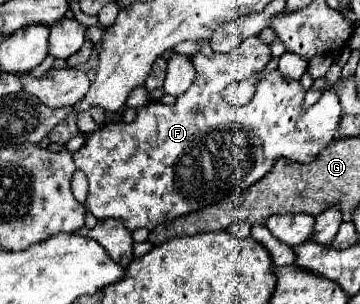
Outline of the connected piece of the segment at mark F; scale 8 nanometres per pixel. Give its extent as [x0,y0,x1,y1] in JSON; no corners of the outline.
[74,36,342,230]

